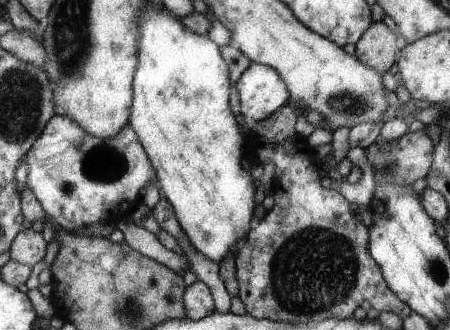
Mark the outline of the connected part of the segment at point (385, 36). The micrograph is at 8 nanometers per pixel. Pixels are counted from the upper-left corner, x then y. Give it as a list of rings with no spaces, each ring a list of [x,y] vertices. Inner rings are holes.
[[[374,22],[371,29],[355,43],[355,56],[373,70],[388,72],[397,62],[397,34],[384,22]]]

